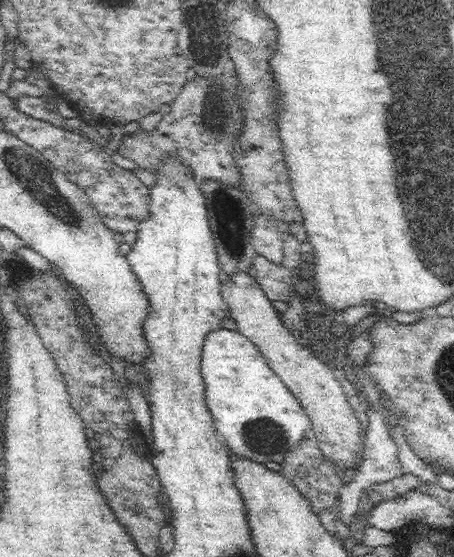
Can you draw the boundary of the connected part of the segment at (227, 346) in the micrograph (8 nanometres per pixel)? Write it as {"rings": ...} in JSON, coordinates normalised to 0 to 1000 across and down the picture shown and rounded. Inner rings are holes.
{"rings":[[[487,589],[456,598],[441,636],[436,666],[449,691],[449,725],[467,743],[467,758],[478,774],[500,790],[504,804],[515,811],[551,819],[568,831],[621,833],[674,783],[685,781],[685,754],[676,740],[639,707],[639,700],[617,686],[617,679],[595,664],[568,621],[526,592]]]}

